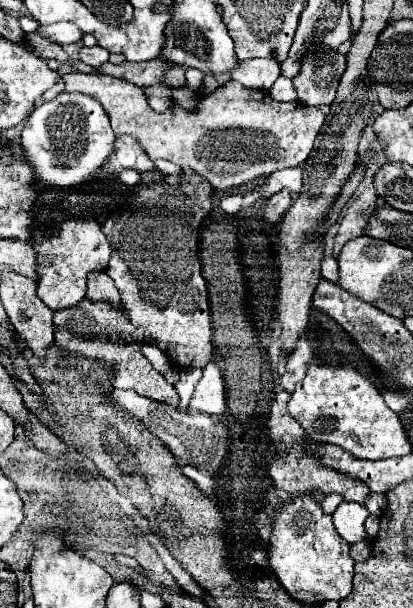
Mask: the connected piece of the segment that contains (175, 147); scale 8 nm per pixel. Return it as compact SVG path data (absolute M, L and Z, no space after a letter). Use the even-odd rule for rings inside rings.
M67 73L61 77L65 83L65 91L83 93L99 103L103 103L105 113L111 119L111 127L117 137L121 135L133 135L143 147L143 151L149 155L151 161L167 159L171 163L177 163L179 167L189 167L197 171L205 181L211 183L213 189L227 191L229 187L243 185L247 181L269 177L273 171L287 169L287 167L299 167L307 161L315 137L319 135L319 129L323 125L323 115L317 107L305 107L301 103L281 103L269 97L267 91L259 89L247 89L237 81L223 83L213 95L207 95L199 99L197 109L185 109L173 103L165 113L157 113L149 107L149 101L145 99L145 93L123 79L107 77L107 75L85 75L85 73Z

